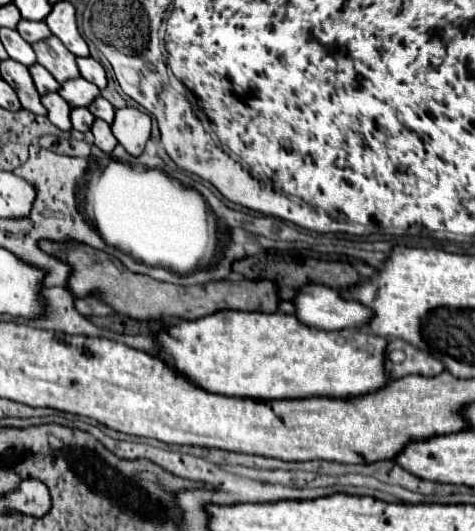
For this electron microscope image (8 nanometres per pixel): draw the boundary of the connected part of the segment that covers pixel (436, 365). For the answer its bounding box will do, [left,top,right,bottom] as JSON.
[385,341,445,379]

